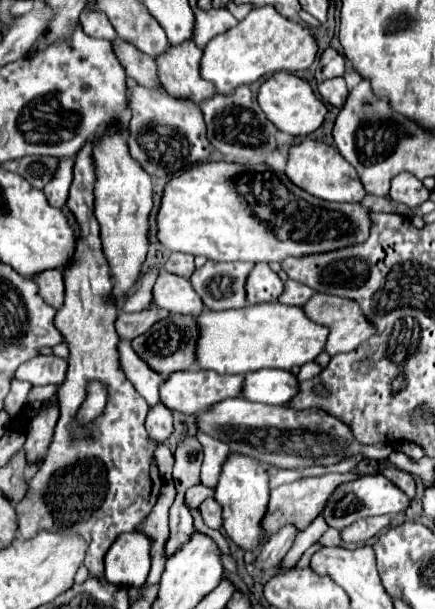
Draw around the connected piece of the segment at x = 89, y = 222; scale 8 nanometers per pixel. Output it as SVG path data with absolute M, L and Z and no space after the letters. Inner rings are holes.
M86 144L76 154L76 166L74 166L74 180L70 186L68 202L66 206L72 210L72 214L78 220L80 236L76 244L76 254L72 266L64 270L64 282L66 282L66 300L64 306L56 314L56 328L62 332L64 342L70 346L70 358L68 358L68 374L64 384L58 390L58 406L60 406L60 418L54 428L52 444L48 446L48 454L44 462L40 464L38 472L28 482L26 496L16 504L16 516L18 516L18 532L22 538L34 538L38 532L48 530L56 534L78 534L82 538L88 538L88 550L84 558L84 566L88 568L90 576L96 576L98 580L104 580L104 554L108 552L110 544L116 540L122 532L132 532L148 514L152 512L152 506L156 504L156 498L160 496L160 488L164 484L158 464L154 458L156 442L148 438L148 432L144 428L144 418L148 412L146 400L136 392L132 382L126 378L126 374L120 368L118 360L118 334L114 330L114 320L120 312L120 306L112 298L112 282L108 272L108 262L102 254L100 234L98 234L98 222L94 216L94 164L90 156L90 144ZM98 380L108 390L108 402L104 408L104 414L84 430L88 434L88 440L76 438L72 434L70 424L76 420L76 414L86 398L86 386L88 382Z

